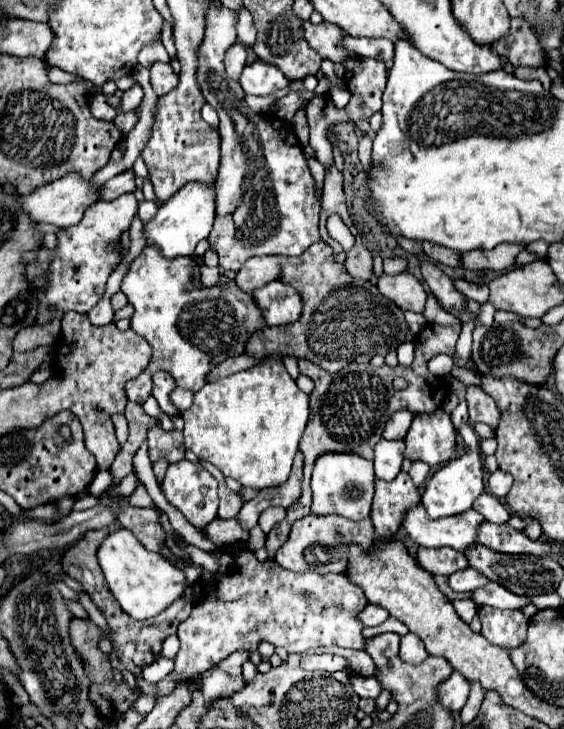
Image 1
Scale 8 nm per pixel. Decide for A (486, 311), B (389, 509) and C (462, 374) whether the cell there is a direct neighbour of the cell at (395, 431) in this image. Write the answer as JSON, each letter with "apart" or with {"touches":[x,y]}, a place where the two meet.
{"A":"apart","B":"apart","C":"apart"}

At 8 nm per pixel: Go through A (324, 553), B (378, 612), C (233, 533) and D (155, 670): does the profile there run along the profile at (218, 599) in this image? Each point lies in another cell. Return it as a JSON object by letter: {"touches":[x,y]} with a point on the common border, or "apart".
{"A":{"touches":[305,571]},"B":{"touches":[358,615]},"C":{"touches":[231,544]},"D":{"touches":[170,671]}}

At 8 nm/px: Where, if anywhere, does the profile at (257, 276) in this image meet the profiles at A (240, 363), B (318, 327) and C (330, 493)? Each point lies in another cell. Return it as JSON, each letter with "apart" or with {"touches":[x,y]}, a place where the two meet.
{"A":"apart","B":{"touches":[279,266]},"C":"apart"}

